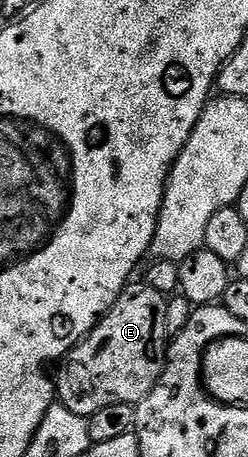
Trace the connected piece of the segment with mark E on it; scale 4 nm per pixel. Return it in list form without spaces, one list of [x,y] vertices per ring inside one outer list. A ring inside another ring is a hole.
[[[144,281],[130,282],[121,292],[115,305],[98,322],[97,326],[60,360],[55,374],[55,395],[60,406],[71,409],[76,415],[90,416],[99,413],[103,405],[119,405],[120,403],[140,403],[143,397],[155,389],[165,365],[165,349],[167,334],[165,326],[169,323],[170,300],[159,289],[151,289]]]

